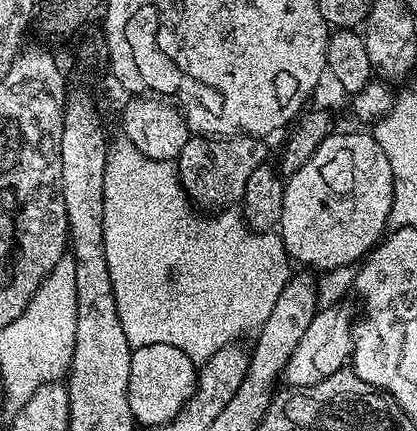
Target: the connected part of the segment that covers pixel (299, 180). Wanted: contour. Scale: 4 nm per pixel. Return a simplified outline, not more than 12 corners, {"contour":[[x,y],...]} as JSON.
{"contour":[[334,132],[285,182],[285,253],[336,272],[382,241],[391,164]]}

